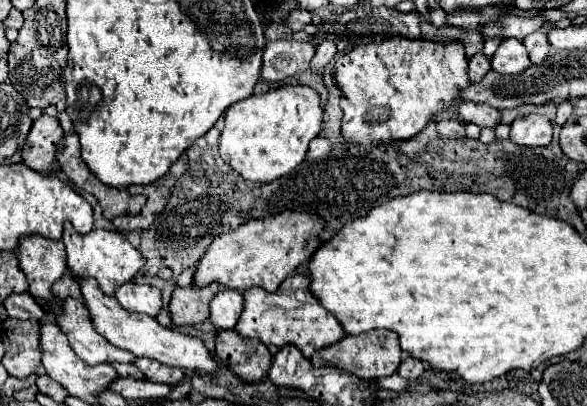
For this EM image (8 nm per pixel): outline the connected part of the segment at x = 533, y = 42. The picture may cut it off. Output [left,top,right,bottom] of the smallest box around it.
[523,23,551,63]

